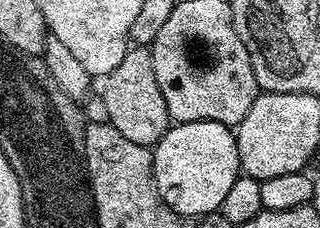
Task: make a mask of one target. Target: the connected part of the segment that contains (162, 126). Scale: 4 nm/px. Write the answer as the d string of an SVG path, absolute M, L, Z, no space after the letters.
M128 47L121 66L102 77L101 84L101 95L109 114L108 123L121 133L121 138L129 138L129 142L137 142L137 146L151 148L172 127L169 106L165 106L165 94L161 94L161 86L157 86L150 47Z

